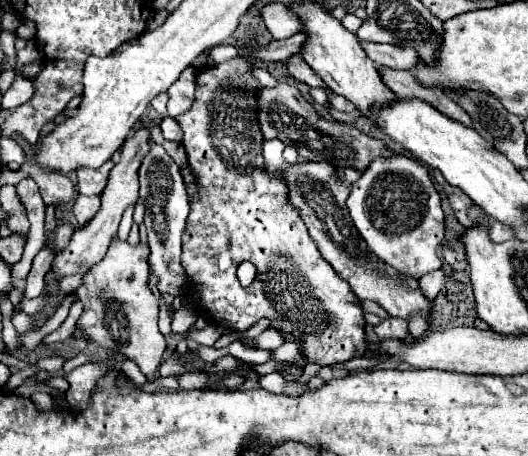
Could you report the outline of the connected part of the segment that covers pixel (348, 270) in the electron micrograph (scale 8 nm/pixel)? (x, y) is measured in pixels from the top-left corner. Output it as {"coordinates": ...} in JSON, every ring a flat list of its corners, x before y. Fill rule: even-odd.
{"coordinates":[[302,161,290,165,290,169,284,171,284,181,288,187,288,201,302,215,302,221,310,237,314,239,320,255,334,267,338,277,346,279,356,297,376,301,394,317,408,319,408,315,414,311,428,317,432,305,420,293,418,281,410,277,402,279,394,269,382,265,374,255,368,253,366,241,362,241,360,233,354,229,346,207,350,185,344,181,344,169,334,167,328,161]]}

